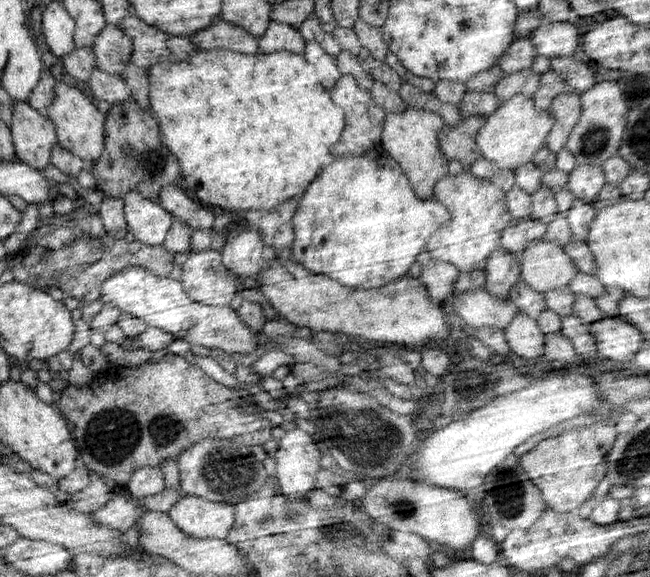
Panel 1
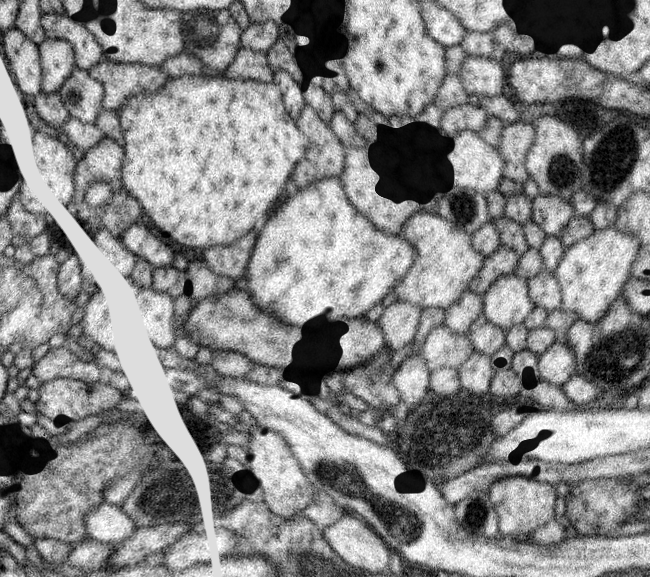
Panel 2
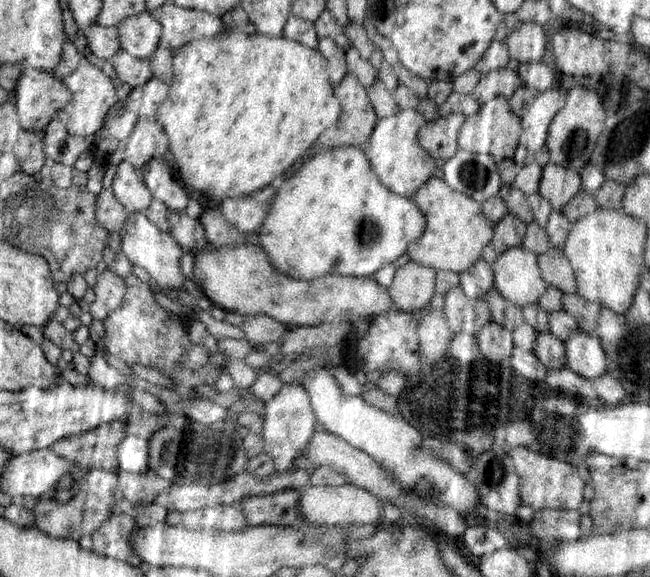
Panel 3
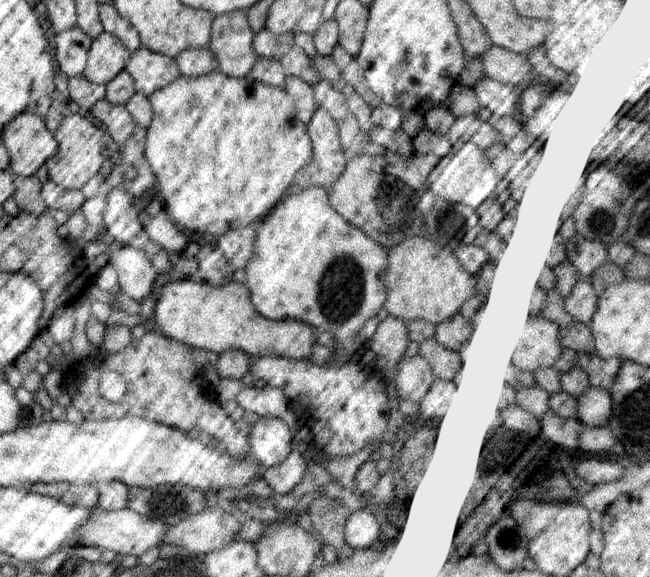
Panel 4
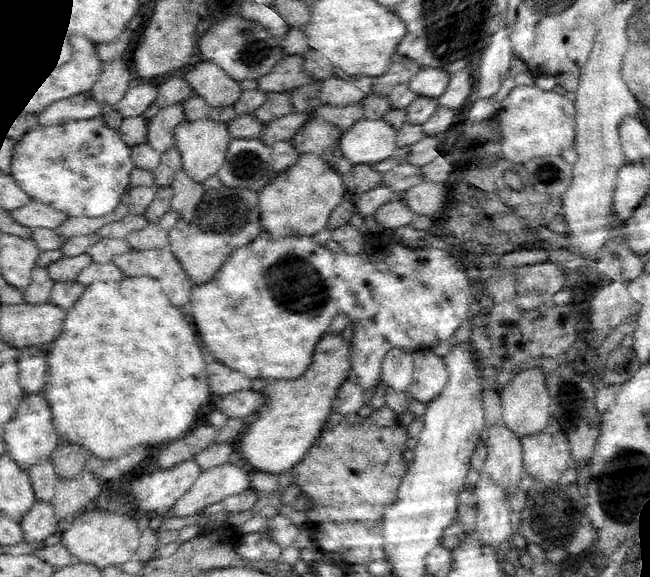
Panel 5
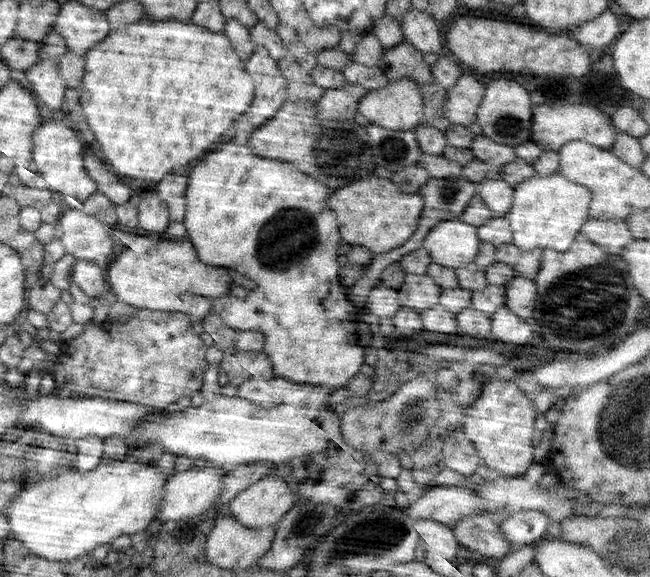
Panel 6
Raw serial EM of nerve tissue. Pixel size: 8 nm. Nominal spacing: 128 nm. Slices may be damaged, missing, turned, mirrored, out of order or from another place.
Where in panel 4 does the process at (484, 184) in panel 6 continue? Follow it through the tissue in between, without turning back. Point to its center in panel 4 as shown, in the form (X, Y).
(581, 303)

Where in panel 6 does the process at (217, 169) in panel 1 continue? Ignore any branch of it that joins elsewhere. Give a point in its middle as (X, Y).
(157, 94)

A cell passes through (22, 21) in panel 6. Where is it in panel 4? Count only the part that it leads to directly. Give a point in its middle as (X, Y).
(109, 57)

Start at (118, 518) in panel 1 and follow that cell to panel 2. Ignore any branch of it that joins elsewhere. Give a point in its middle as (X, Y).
(147, 541)

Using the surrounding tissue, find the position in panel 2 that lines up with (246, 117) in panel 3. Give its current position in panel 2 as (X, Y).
(205, 158)

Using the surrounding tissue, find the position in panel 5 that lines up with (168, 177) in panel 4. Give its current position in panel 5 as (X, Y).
(147, 425)

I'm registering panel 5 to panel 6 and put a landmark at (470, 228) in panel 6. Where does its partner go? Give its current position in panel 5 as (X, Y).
(352, 131)

